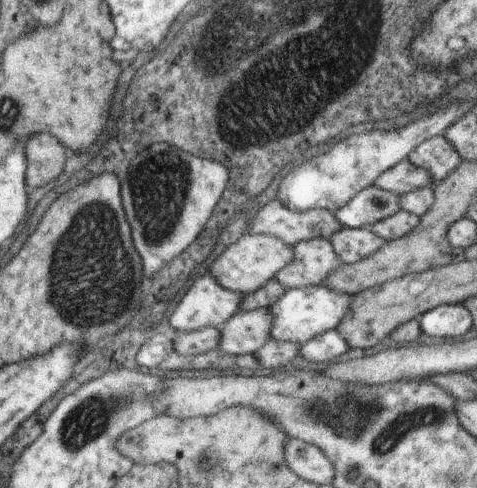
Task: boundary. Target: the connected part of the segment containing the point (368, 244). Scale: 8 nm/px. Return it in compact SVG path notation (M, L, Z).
M342 227L333 233L329 240L337 256L345 265L359 262L371 256L388 243L384 238L377 236L369 227L356 229Z

